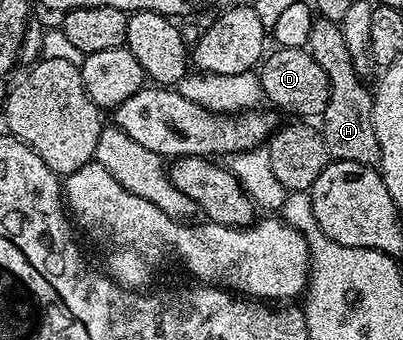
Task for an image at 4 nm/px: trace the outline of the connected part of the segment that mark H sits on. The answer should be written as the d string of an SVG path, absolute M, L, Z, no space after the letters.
M315 18L308 44L310 56L328 73L330 96L320 116L320 130L331 160L356 161L369 167L381 164L380 145L374 128L374 96L356 73L356 65L346 44L345 30L337 22Z

